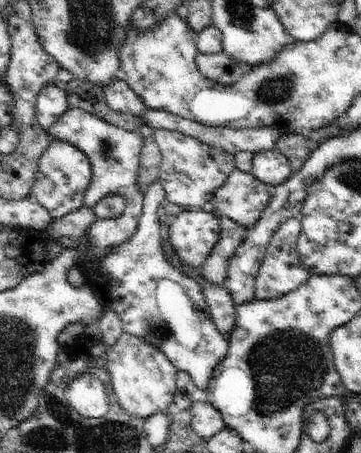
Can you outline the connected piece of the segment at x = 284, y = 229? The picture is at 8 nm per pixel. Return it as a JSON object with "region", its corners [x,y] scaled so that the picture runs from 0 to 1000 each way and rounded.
{"region":[[[831,481],[792,486],[792,492],[784,492],[759,514],[759,523],[748,528],[709,609],[709,662],[765,662],[792,647],[825,638],[859,611],[861,603],[848,589],[837,589],[831,558],[825,558],[825,525],[834,501]]]}

